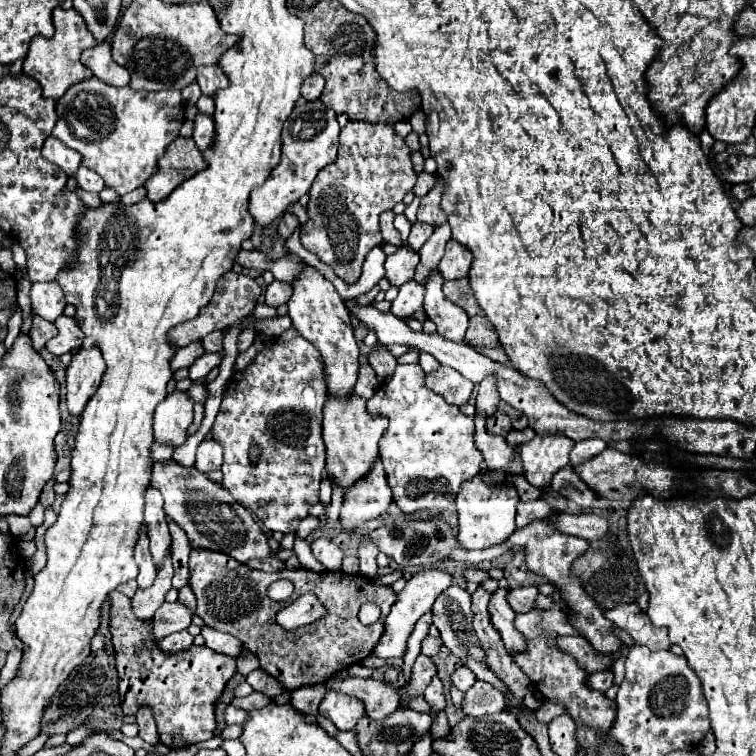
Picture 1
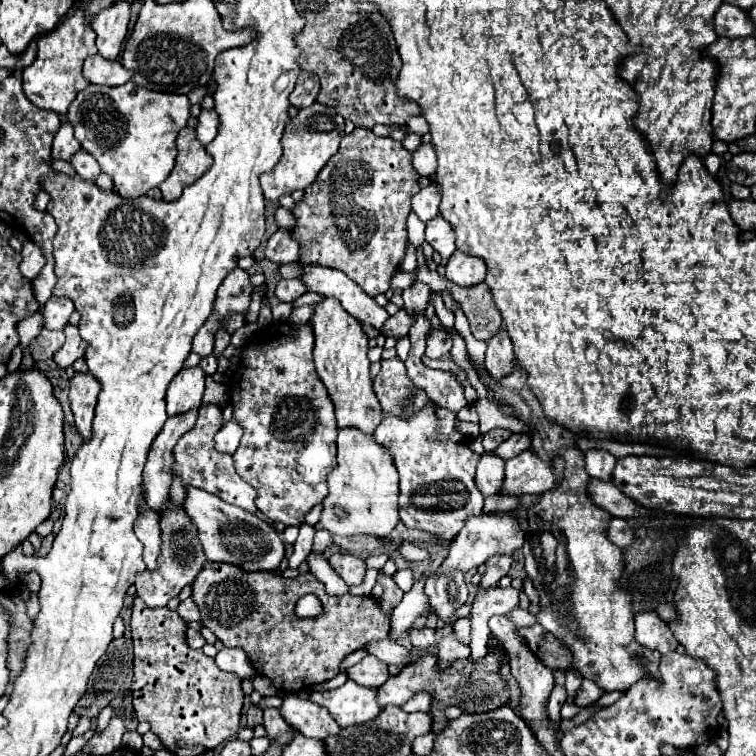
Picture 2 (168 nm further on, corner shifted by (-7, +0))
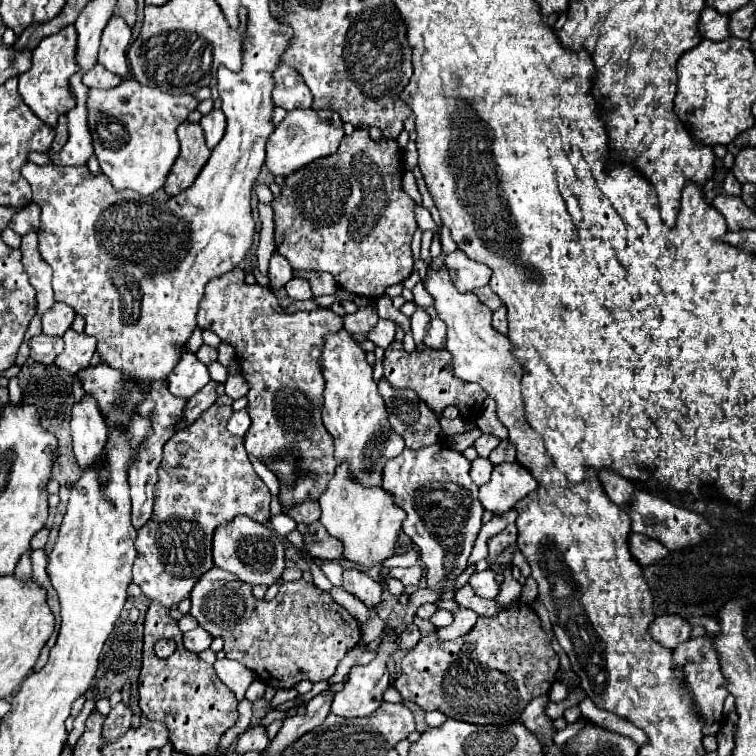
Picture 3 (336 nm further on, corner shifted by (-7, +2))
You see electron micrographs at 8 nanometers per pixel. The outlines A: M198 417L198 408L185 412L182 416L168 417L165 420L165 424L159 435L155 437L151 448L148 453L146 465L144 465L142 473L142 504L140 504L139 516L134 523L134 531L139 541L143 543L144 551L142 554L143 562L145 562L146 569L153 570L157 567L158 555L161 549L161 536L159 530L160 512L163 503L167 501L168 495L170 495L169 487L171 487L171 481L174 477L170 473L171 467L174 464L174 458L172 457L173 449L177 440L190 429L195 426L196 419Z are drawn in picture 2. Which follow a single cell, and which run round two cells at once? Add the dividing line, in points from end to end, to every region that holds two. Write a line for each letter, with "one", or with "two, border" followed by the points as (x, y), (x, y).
A: two, border (143, 483), (145, 491), (143, 498), (145, 502), (159, 514)

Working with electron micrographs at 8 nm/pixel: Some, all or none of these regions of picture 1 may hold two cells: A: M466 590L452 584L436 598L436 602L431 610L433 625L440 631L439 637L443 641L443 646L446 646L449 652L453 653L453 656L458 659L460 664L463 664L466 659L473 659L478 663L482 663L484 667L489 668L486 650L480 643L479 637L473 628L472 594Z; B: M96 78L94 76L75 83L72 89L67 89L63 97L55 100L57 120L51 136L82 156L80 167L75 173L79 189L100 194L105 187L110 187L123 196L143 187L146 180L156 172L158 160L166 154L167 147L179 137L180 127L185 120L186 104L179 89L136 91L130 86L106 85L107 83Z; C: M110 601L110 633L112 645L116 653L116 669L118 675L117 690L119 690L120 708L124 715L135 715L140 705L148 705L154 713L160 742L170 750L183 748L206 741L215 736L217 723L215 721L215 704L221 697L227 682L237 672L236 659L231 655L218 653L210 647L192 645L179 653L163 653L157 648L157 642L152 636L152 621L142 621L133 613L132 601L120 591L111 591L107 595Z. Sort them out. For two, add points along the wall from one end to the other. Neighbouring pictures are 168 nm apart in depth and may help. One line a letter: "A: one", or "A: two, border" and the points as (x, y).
A: one
B: two, border (81, 164), (83, 163), (91, 168), (104, 181), (106, 186)
C: one

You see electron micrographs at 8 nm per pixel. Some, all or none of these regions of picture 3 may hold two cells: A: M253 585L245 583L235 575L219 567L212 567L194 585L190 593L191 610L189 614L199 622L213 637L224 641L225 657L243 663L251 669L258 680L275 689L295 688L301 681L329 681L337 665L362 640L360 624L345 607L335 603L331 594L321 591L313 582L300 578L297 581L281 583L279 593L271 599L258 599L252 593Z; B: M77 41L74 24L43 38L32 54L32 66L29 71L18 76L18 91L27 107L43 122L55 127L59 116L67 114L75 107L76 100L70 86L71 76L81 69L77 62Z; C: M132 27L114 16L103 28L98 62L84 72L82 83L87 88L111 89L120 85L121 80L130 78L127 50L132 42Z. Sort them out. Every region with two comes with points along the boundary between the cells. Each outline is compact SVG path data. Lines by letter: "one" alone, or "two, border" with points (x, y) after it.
A: one
B: one
C: two, border (97, 62), (100, 62), (122, 79)

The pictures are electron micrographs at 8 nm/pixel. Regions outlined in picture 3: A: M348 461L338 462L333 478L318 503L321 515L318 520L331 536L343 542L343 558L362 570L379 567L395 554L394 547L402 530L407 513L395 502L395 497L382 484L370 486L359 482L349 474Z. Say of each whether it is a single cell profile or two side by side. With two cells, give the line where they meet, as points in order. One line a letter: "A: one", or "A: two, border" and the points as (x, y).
A: one

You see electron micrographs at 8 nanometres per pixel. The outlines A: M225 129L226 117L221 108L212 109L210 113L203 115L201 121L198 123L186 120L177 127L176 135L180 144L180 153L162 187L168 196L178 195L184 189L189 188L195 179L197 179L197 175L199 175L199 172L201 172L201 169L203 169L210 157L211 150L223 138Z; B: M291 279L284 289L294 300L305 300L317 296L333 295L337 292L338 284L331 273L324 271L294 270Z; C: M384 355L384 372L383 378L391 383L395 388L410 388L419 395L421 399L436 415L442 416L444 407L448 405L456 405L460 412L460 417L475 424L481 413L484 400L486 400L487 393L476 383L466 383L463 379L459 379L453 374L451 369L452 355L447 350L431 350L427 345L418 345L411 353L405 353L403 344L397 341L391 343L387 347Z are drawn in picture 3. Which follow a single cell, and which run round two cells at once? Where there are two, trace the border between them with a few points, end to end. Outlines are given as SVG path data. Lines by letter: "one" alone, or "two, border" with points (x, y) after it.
A: two, border (198, 123), (202, 129), (206, 146), (210, 150)
B: two, border (294, 278), (303, 278), (308, 283), (314, 297)
C: one

